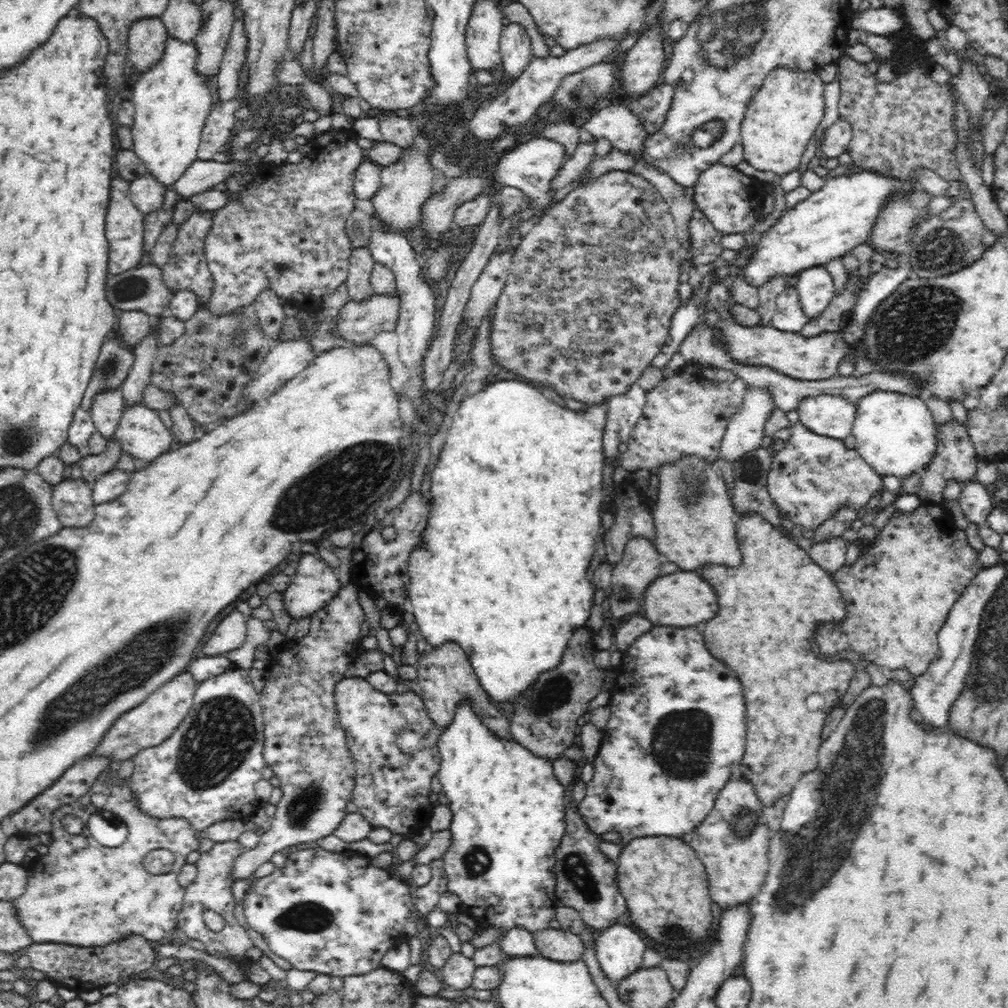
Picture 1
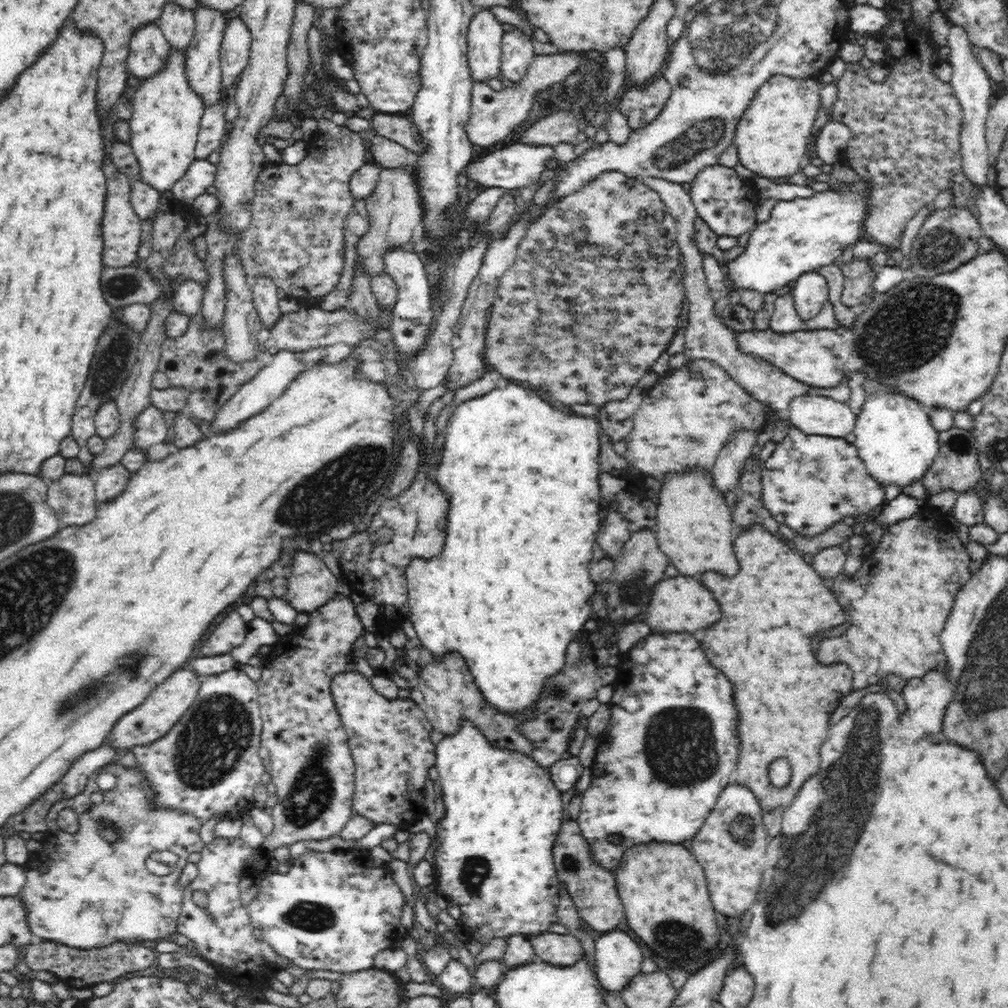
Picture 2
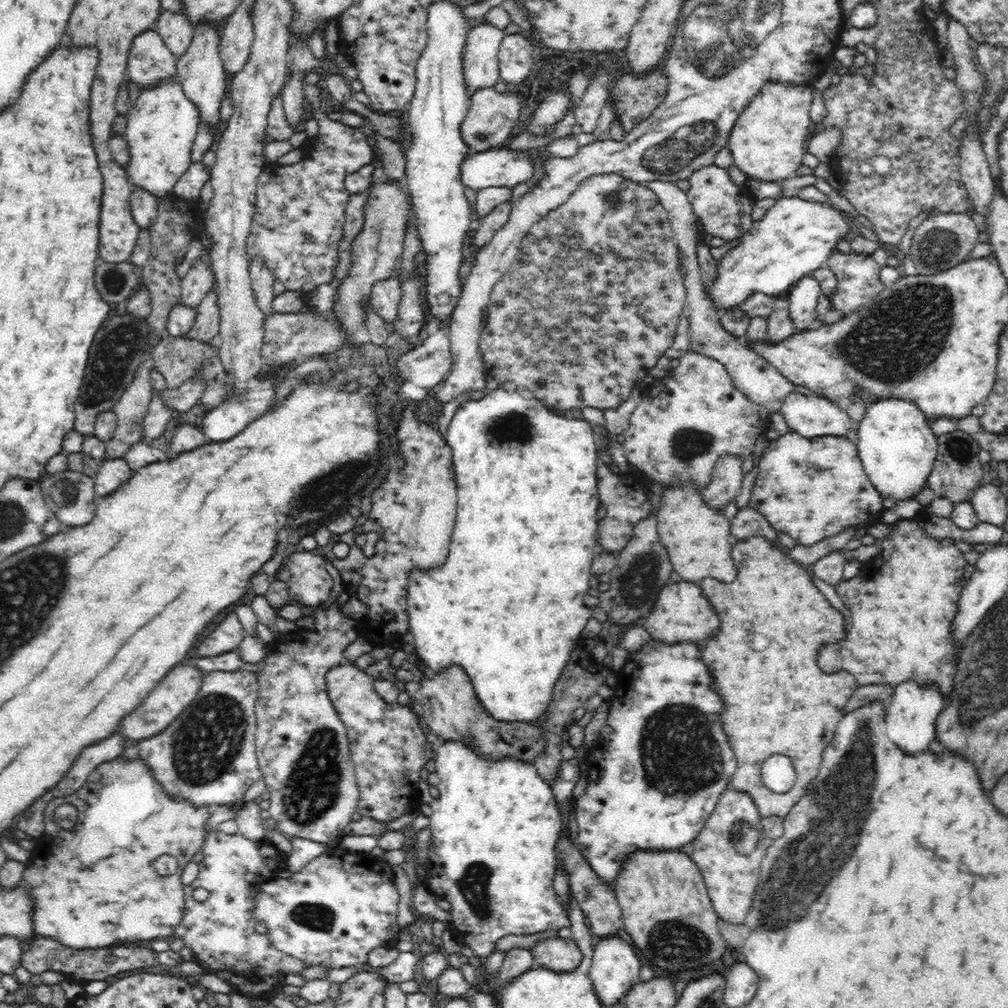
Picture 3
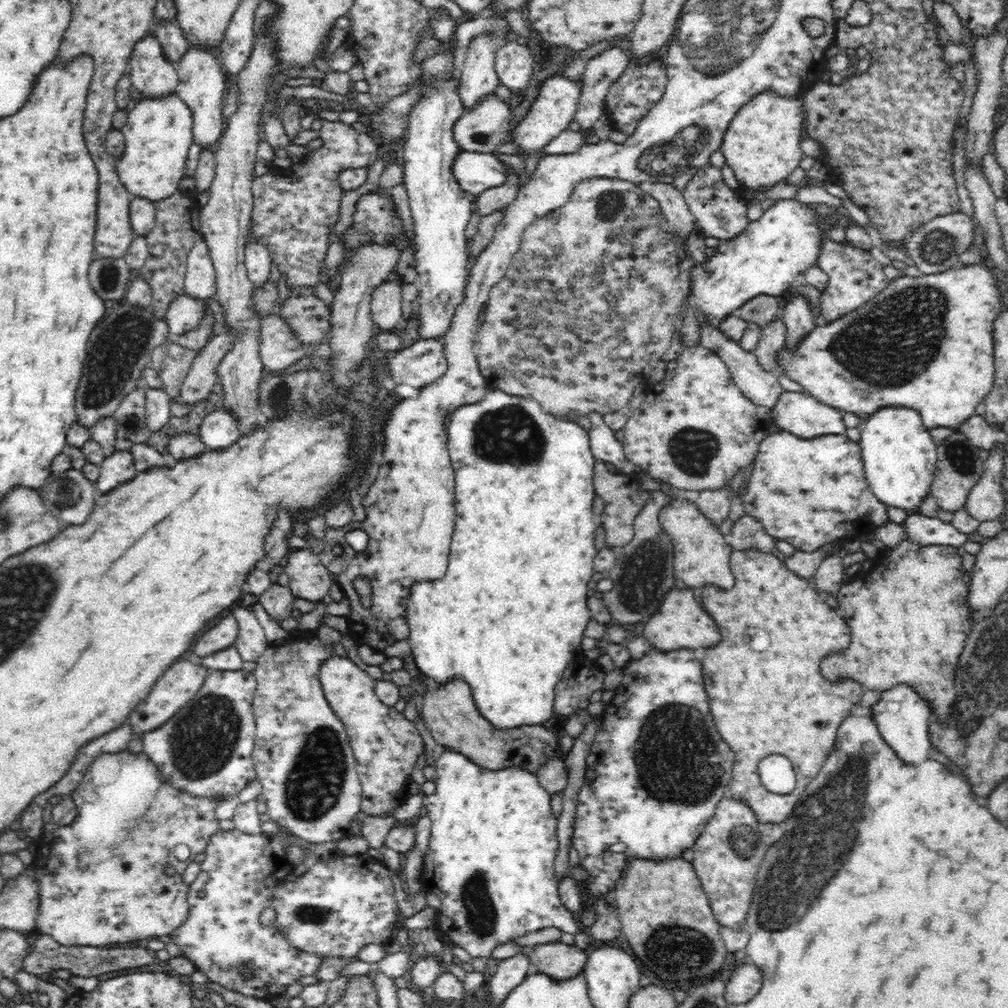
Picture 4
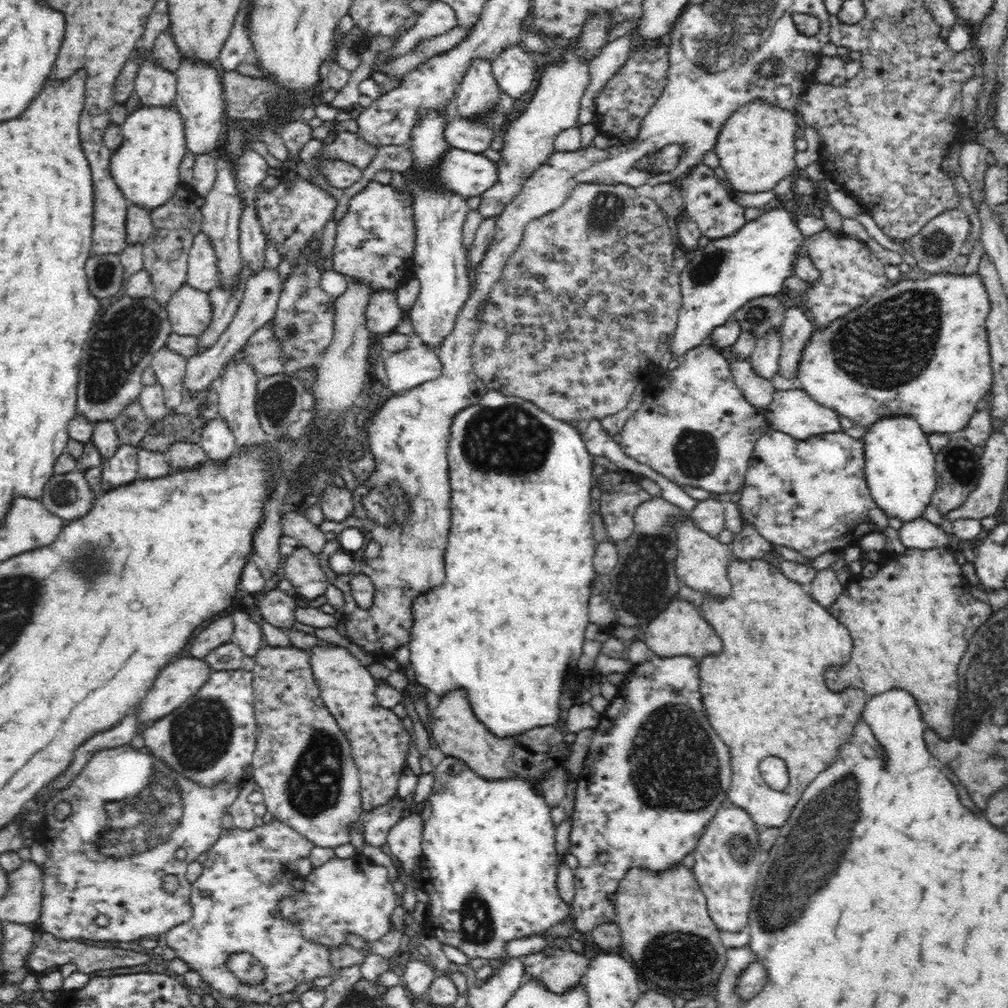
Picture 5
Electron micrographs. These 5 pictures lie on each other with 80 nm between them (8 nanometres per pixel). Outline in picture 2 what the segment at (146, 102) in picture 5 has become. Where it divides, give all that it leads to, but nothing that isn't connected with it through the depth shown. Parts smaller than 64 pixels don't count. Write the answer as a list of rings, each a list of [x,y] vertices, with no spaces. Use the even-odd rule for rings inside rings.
[[[157,23],[146,24],[132,34],[127,56],[127,70],[144,79],[164,70],[171,46]]]

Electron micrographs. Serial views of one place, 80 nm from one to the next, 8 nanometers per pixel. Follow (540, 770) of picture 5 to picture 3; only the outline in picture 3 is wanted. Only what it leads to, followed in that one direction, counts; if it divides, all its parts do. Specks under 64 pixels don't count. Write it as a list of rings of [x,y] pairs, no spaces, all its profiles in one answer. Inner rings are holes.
[[[452,664],[444,672],[435,672],[431,678],[424,676],[417,696],[423,706],[423,718],[431,732],[443,741],[463,740],[486,760],[498,762],[502,758],[517,758],[533,764],[538,755],[544,752],[546,741],[538,727],[526,722],[502,722],[486,712],[462,666]]]

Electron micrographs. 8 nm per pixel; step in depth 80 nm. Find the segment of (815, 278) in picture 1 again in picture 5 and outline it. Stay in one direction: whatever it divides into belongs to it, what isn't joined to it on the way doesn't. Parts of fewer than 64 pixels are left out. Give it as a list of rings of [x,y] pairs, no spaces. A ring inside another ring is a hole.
[[[794,306],[785,310],[781,327],[782,347],[780,347],[780,370],[778,375],[785,379],[797,378],[797,369],[801,360],[802,350],[808,345],[812,334],[818,330],[806,314]]]

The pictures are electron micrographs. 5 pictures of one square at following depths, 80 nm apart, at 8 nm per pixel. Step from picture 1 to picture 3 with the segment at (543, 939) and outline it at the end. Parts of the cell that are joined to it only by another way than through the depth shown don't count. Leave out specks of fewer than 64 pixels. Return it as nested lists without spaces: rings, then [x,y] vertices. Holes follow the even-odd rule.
[[[544,938],[538,940],[530,951],[538,966],[543,965],[554,972],[572,972],[582,960],[582,953],[573,938]]]

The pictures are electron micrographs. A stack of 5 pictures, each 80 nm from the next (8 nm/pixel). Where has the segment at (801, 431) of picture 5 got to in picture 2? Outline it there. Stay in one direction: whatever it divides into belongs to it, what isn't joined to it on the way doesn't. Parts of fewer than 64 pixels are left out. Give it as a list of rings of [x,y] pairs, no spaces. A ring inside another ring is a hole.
[[[808,394],[795,396],[784,416],[804,435],[836,438],[852,433],[857,419],[843,402]]]

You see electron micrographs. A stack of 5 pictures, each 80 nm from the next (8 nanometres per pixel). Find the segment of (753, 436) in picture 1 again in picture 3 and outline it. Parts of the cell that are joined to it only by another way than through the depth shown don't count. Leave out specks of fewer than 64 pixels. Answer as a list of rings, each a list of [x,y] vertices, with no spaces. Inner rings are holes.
[[[726,454],[716,460],[712,468],[712,480],[706,488],[701,489],[703,502],[718,512],[724,512],[730,500],[734,498],[741,487],[742,456],[739,454]]]

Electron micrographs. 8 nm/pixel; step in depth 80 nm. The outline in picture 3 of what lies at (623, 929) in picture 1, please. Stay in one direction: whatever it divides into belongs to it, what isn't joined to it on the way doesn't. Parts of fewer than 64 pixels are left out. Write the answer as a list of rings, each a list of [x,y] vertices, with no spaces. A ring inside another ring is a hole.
[[[618,935],[599,938],[594,943],[592,963],[589,970],[589,977],[592,979],[593,989],[598,1000],[605,1006],[614,1006],[616,1002],[623,1000],[628,990],[634,984],[640,982],[640,960],[634,950],[634,945],[624,941]]]

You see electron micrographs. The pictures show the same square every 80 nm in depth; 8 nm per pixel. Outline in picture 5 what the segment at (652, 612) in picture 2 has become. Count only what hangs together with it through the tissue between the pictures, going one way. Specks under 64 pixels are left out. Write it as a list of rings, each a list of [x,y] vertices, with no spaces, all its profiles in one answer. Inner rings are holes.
[[[672,598],[670,604],[664,608],[652,622],[646,625],[643,640],[656,656],[691,656],[704,658],[720,652],[722,639],[708,624],[699,609],[686,600]]]

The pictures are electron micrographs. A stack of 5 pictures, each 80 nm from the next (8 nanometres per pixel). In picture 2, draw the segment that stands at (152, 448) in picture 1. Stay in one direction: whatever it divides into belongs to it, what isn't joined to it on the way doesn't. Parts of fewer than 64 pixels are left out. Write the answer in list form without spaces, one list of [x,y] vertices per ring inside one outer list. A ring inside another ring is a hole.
[[[150,405],[138,414],[135,428],[134,449],[148,454],[152,446],[170,441],[171,428],[166,424],[164,412]]]

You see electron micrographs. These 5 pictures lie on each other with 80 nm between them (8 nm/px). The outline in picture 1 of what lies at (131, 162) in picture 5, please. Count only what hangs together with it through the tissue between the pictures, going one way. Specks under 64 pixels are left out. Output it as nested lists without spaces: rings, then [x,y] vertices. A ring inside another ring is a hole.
[[[168,35],[166,48],[160,60],[148,70],[141,74],[139,79],[130,89],[130,101],[135,106],[134,124],[131,126],[133,136],[133,151],[140,157],[146,170],[156,182],[164,186],[174,184],[184,171],[196,160],[197,150],[201,141],[201,134],[210,112],[212,92],[209,87],[210,78],[205,78],[196,72],[195,64],[199,57],[193,41],[182,41]]]

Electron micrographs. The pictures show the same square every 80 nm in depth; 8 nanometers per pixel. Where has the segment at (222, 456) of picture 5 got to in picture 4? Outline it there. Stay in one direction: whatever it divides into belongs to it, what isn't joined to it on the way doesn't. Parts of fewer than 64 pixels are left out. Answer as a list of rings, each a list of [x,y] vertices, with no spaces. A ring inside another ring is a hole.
[[[225,408],[210,412],[202,420],[199,436],[208,450],[228,449],[241,438],[237,418]]]

